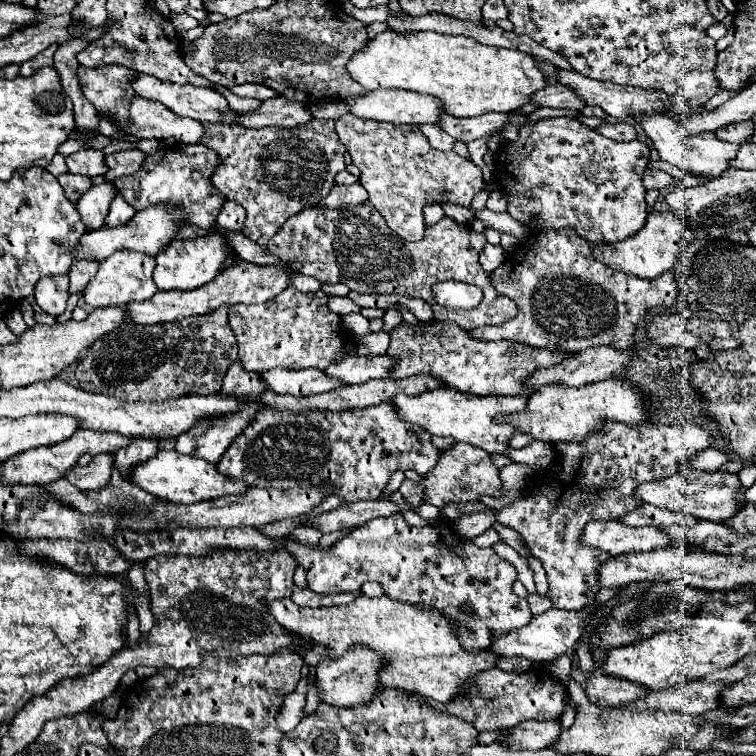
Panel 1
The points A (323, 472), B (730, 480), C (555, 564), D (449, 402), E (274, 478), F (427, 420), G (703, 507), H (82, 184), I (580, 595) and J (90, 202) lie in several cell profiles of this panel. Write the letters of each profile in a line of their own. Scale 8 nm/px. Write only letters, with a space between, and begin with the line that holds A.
A E
B G
C I
D F
H
J

